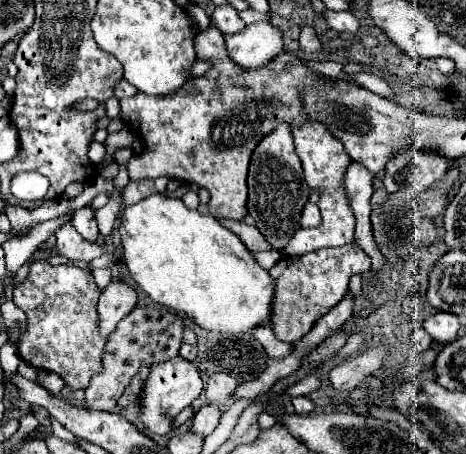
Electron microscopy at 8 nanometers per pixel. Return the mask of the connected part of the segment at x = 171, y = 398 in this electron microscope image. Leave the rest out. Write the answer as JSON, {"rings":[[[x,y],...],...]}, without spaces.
{"rings":[[[174,356],[172,360],[166,360],[164,364],[156,364],[150,372],[148,384],[144,386],[144,394],[142,394],[142,422],[146,424],[146,428],[152,434],[170,434],[172,432],[172,418],[184,410],[186,406],[190,406],[198,394],[202,392],[202,378],[200,378],[200,370],[184,360],[182,356]]]}

